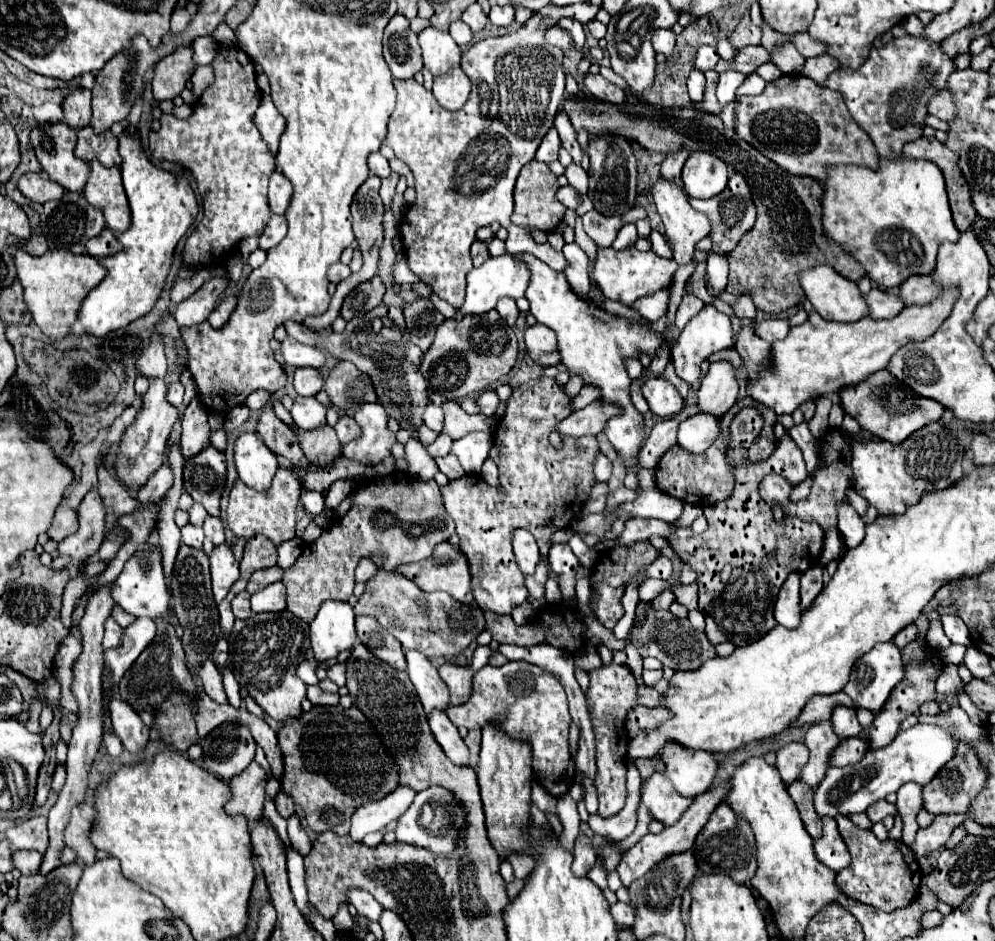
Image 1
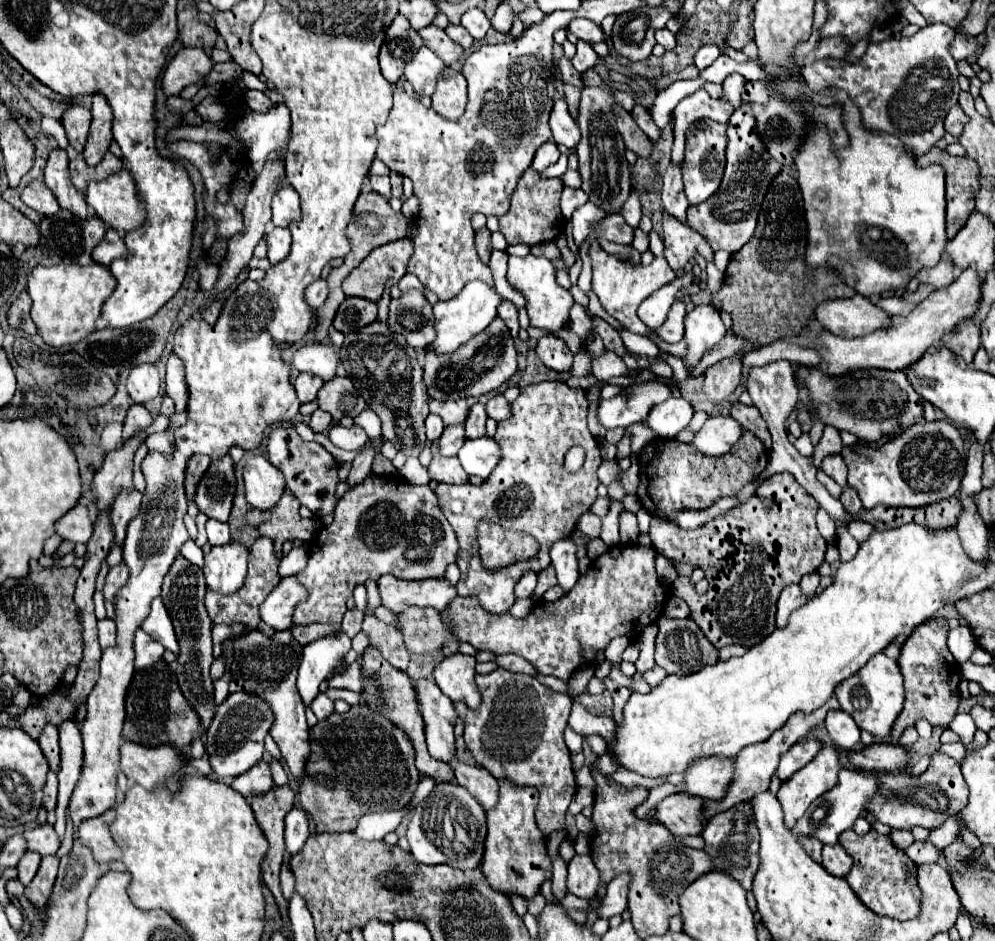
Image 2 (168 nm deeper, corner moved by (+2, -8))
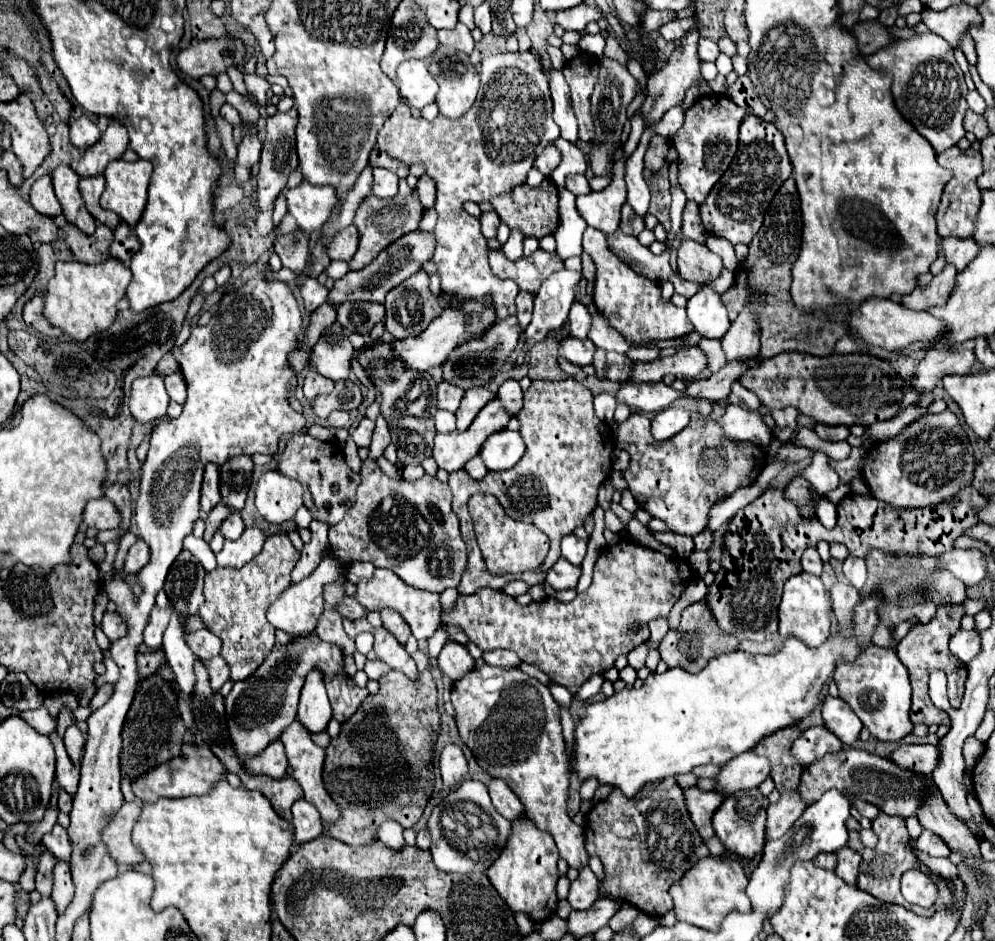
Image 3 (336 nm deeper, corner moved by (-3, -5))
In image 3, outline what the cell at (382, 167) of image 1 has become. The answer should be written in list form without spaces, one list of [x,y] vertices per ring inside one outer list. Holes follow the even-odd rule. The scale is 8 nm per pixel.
[[[373,168],[373,188],[371,192],[379,198],[389,198],[397,194],[397,176],[387,168]]]

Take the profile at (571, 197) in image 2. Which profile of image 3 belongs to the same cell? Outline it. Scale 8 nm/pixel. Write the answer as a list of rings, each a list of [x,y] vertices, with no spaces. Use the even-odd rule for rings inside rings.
[[[583,174],[567,176],[567,178],[565,178],[565,188],[567,188],[569,192],[573,192],[575,196],[577,196],[577,194],[587,194],[587,192],[591,192],[589,182],[587,182],[587,178],[585,178]]]

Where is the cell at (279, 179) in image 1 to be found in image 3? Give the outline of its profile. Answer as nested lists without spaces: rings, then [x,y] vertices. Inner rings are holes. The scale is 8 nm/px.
[[[309,182],[299,184],[285,196],[287,208],[295,216],[297,226],[307,234],[319,232],[333,210],[341,204],[333,186],[315,186]]]

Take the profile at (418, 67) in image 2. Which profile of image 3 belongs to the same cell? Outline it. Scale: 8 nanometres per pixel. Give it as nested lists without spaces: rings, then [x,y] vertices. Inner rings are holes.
[[[409,60],[397,68],[397,88],[399,96],[405,98],[413,108],[421,110],[435,102],[437,82],[429,74],[429,66],[423,60]]]

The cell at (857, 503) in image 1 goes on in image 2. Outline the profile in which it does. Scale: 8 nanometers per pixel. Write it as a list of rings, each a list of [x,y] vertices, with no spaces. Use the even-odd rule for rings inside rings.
[[[828,455],[822,459],[820,469],[830,475],[840,487],[846,487],[846,463],[840,455]]]

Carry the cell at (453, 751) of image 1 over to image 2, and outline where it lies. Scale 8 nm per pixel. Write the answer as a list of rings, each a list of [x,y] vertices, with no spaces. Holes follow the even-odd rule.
[[[454,755],[448,763],[456,775],[456,783],[462,785],[464,789],[472,791],[472,797],[482,803],[484,809],[490,809],[492,805],[496,805],[498,801],[498,783],[492,777],[492,773],[488,773],[486,769],[476,769],[474,765],[468,765],[464,761],[458,759],[458,755]]]

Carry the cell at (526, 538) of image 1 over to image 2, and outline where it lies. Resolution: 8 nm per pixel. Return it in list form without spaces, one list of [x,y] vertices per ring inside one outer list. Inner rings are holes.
[[[534,571],[524,573],[522,579],[520,579],[518,585],[516,585],[516,595],[518,595],[518,597],[530,597],[532,591],[534,591],[534,587],[536,587],[536,579],[538,579],[538,575],[536,575]]]

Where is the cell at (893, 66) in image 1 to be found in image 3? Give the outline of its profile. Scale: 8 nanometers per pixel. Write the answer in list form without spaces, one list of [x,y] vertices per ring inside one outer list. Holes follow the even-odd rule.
[[[917,34],[911,40],[897,40],[893,46],[867,58],[871,68],[889,70],[893,74],[893,96],[899,112],[925,136],[935,152],[955,146],[963,136],[963,116],[967,112],[967,84],[963,72],[953,58],[953,48],[937,34]]]

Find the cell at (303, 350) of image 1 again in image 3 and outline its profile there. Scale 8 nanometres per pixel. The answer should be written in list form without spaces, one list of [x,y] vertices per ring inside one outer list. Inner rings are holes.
[[[333,322],[323,330],[319,342],[313,348],[313,366],[321,376],[331,378],[333,382],[347,380],[351,370],[353,346],[347,338],[347,332],[341,324]]]

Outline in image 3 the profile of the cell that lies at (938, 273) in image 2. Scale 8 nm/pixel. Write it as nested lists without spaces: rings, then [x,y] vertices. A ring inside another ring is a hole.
[[[947,238],[941,242],[941,248],[947,256],[947,262],[953,264],[959,272],[977,256],[979,244],[973,238]]]

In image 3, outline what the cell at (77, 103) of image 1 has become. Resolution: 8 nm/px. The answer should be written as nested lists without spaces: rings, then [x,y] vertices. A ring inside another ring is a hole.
[[[85,114],[79,116],[71,124],[71,144],[75,148],[89,148],[101,138],[101,132],[93,120],[89,120]]]

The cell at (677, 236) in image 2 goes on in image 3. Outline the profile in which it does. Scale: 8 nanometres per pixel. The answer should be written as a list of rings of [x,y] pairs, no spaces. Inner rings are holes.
[[[683,240],[677,252],[677,270],[685,280],[703,286],[721,276],[723,262],[705,244]]]

